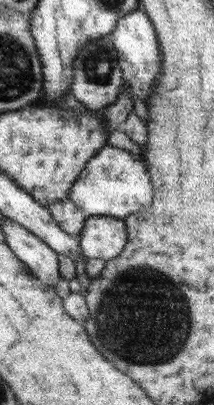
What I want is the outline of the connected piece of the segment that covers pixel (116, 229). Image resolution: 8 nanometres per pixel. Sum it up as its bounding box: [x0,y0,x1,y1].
[78,216,129,259]

